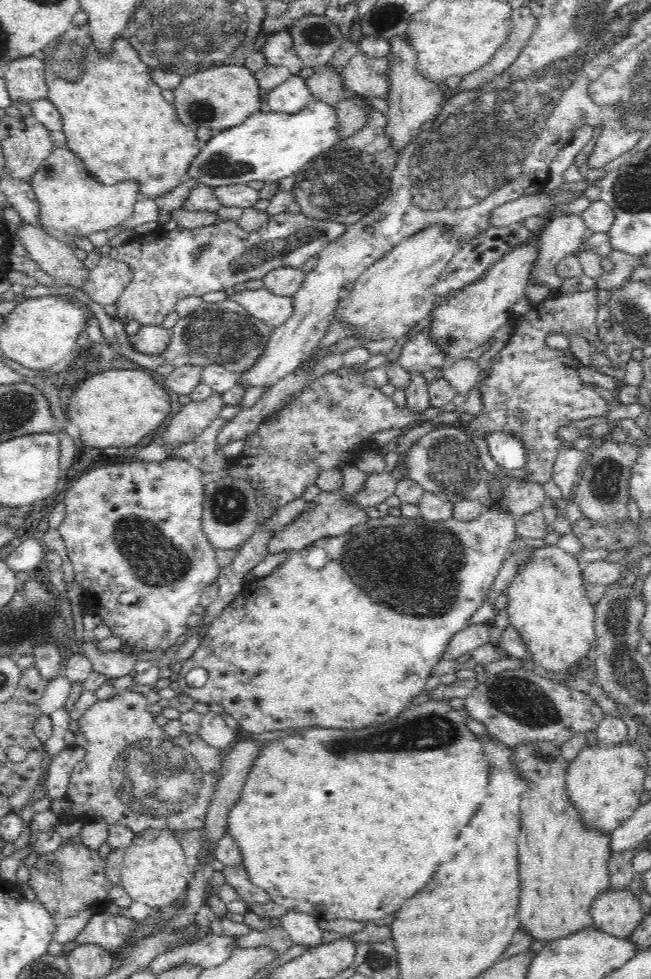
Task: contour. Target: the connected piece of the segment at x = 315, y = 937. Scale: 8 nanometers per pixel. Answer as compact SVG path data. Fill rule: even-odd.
M295 910L288 911L286 916L281 918L281 927L288 933L293 944L307 948L307 951L323 943L323 932L318 924L319 920L314 914Z

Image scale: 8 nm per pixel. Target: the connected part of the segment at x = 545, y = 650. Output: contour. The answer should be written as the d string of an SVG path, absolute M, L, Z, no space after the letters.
M556 544L536 550L532 562L520 568L508 586L507 613L510 623L520 633L526 644L530 660L540 672L568 673L580 664L585 664L595 637L594 609L583 587L582 564L574 554L562 550Z

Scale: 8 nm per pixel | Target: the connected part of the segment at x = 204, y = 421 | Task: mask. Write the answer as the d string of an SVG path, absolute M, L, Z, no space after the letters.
M214 392L208 400L190 401L182 406L162 431L162 442L171 448L194 442L224 407L219 396L220 393Z

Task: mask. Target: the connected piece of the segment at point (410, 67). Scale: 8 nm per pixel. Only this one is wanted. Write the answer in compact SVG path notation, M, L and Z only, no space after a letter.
M393 36L389 38L392 50L388 54L390 59L390 71L388 72L388 82L390 90L385 97L386 124L385 135L389 140L389 145L402 155L408 142L412 142L422 133L422 124L434 119L443 107L444 94L438 88L436 82L424 78L417 67L416 51L405 41L405 37Z

